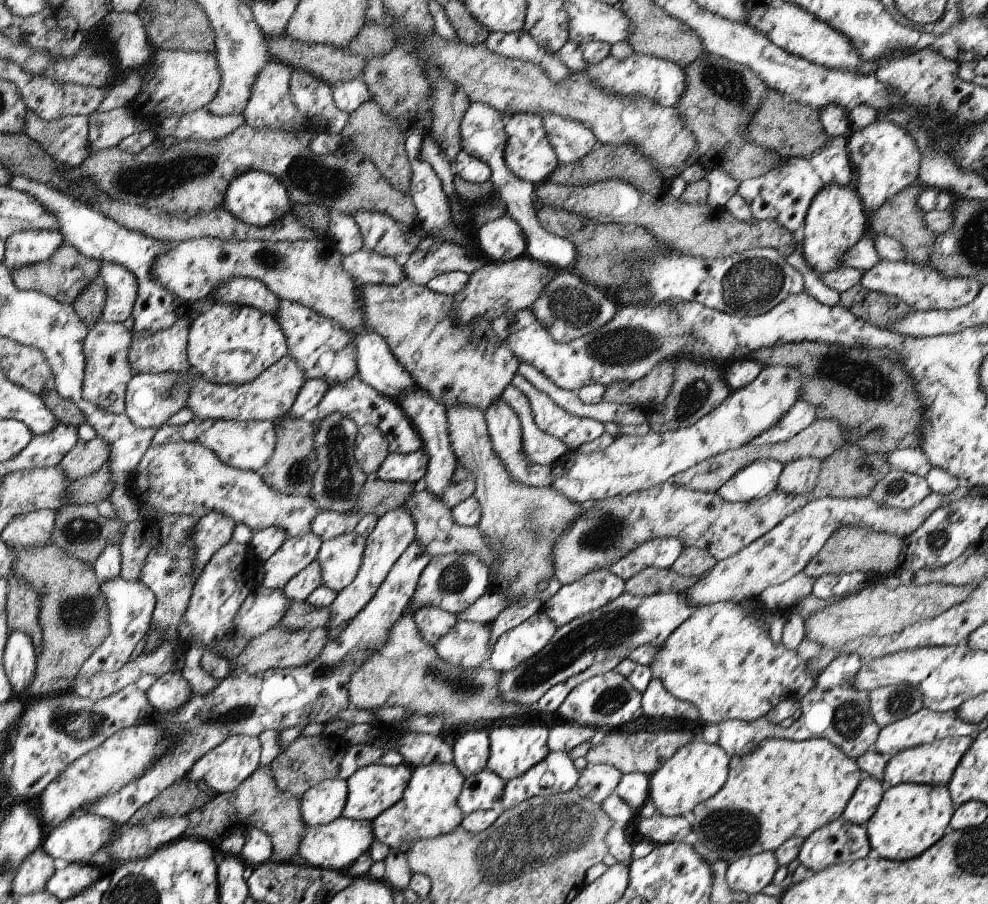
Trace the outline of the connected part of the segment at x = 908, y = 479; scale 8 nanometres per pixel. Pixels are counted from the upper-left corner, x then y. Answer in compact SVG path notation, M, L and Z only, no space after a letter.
M890 468L879 479L869 498L880 507L899 509L905 512L922 503L931 494L925 478Z

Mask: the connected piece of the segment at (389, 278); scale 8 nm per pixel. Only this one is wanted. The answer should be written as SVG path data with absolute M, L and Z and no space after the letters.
M363 248L349 256L342 255L341 266L345 268L346 273L352 274L358 285L398 285L406 279L404 267L399 266L394 258Z

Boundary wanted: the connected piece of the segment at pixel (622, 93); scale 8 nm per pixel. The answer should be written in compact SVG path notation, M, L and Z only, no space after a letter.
M573 41L566 42L565 46L556 54L557 58L572 72L587 75L587 82L603 91L606 95L613 95L626 101L635 95L645 97L648 101L663 108L674 107L685 90L685 73L683 68L671 61L634 53L625 60L617 60L611 54L598 63L588 63L583 58L583 46Z

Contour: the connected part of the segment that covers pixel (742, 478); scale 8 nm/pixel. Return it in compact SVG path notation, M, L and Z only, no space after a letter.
M757 459L732 476L717 494L727 502L751 502L773 492L784 464L775 459Z

